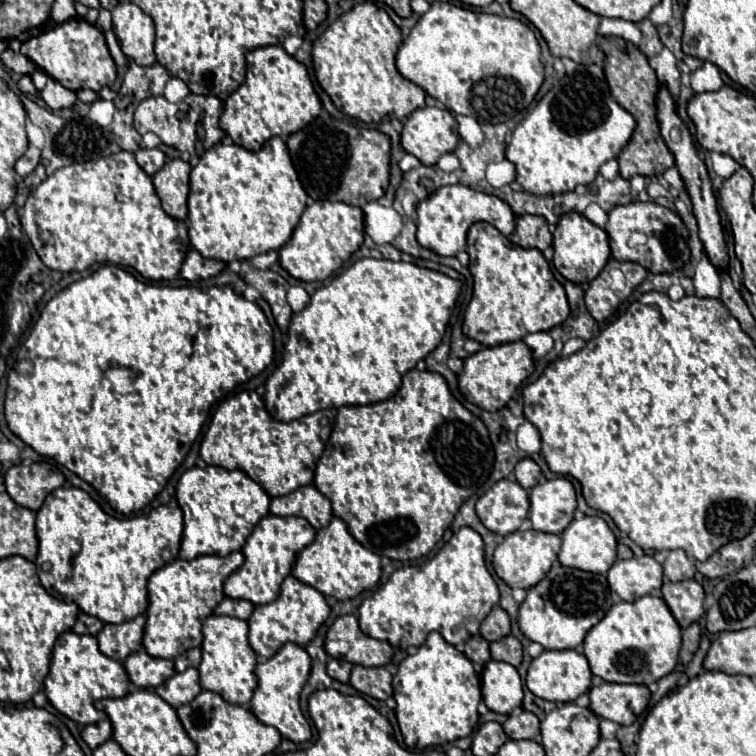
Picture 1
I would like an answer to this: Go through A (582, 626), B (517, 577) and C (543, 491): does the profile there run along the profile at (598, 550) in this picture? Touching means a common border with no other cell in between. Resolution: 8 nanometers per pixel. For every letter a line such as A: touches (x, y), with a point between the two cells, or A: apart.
A: touches (579, 568)
B: touches (560, 547)
C: touches (570, 522)

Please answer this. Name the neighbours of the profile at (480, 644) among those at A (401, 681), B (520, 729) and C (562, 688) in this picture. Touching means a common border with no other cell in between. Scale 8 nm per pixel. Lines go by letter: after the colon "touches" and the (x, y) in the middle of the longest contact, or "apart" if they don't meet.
A: touches (467, 657)
B: apart
C: apart

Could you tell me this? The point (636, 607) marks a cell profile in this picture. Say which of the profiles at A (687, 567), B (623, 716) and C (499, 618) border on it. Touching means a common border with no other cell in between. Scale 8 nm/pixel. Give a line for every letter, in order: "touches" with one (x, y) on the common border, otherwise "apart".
A: apart
B: touches (626, 683)
C: apart

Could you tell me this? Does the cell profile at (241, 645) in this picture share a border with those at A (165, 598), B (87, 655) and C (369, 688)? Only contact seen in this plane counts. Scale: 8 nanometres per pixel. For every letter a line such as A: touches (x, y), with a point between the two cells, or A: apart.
A: touches (201, 628)
B: apart
C: apart

